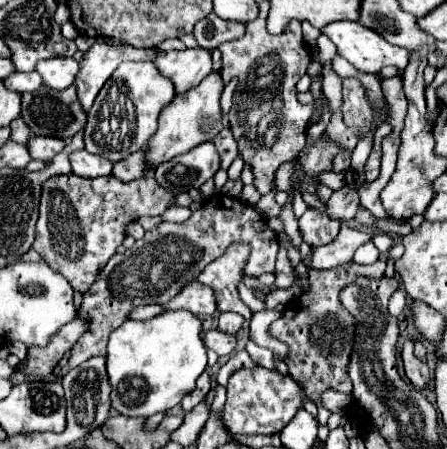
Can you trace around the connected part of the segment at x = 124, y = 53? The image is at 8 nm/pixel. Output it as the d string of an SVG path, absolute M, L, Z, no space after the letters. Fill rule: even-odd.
M95 43L79 61L81 69L75 79L75 87L79 93L79 101L85 111L93 105L97 91L105 85L109 75L119 67L123 61L153 61L161 51L153 49L135 49L131 45L107 45Z

